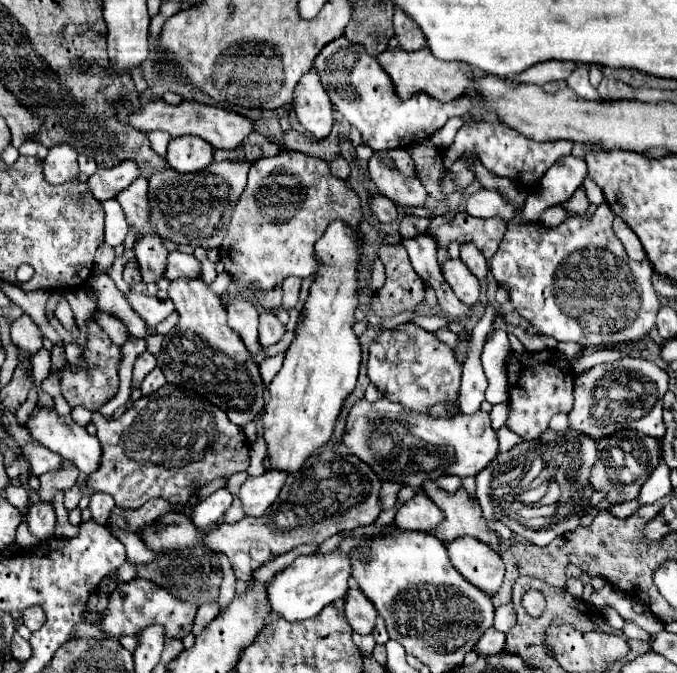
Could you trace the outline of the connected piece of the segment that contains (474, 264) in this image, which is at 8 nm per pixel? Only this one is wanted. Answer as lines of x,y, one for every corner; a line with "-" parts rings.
463,244
463,246
461,246
461,260
463,260
463,264
467,264
467,268
469,268
481,282
487,280
487,276
489,276
487,260
481,256
481,252
479,252
473,244

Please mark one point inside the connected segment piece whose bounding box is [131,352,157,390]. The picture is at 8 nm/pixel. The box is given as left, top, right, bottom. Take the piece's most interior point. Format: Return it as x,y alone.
146,362

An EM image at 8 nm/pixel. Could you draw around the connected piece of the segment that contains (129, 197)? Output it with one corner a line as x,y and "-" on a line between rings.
139,178
117,194
117,200
125,212
129,228
133,228
137,240
145,234
157,234
155,224
151,224
151,206
147,200
147,180

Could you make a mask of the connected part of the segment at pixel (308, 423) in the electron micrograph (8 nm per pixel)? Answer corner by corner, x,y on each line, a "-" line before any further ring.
335,220
315,244
315,254
323,262
311,284
309,300
303,308
303,326
291,342
283,368
269,384
269,402
263,412
263,438
267,442
269,470
295,472
303,460
317,452
333,436
345,398
353,392
361,348
351,326
357,308
357,262
359,238
343,222

